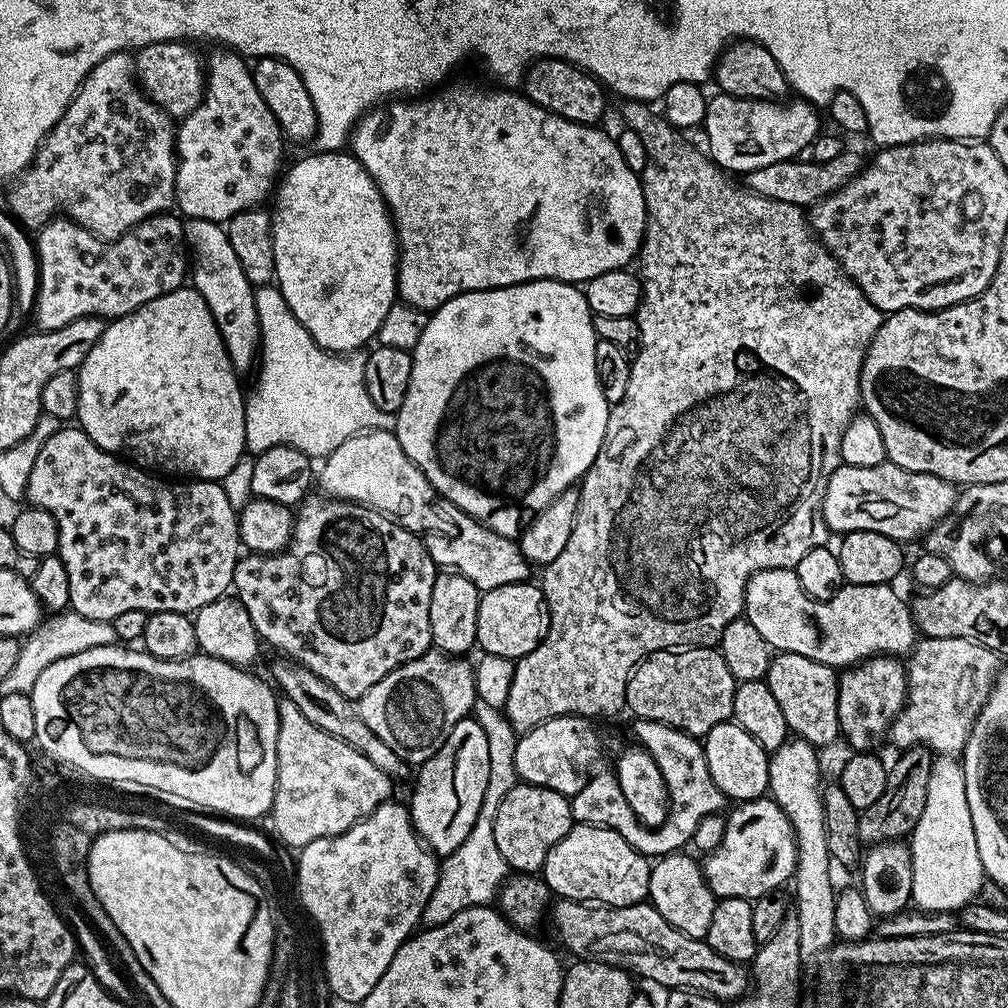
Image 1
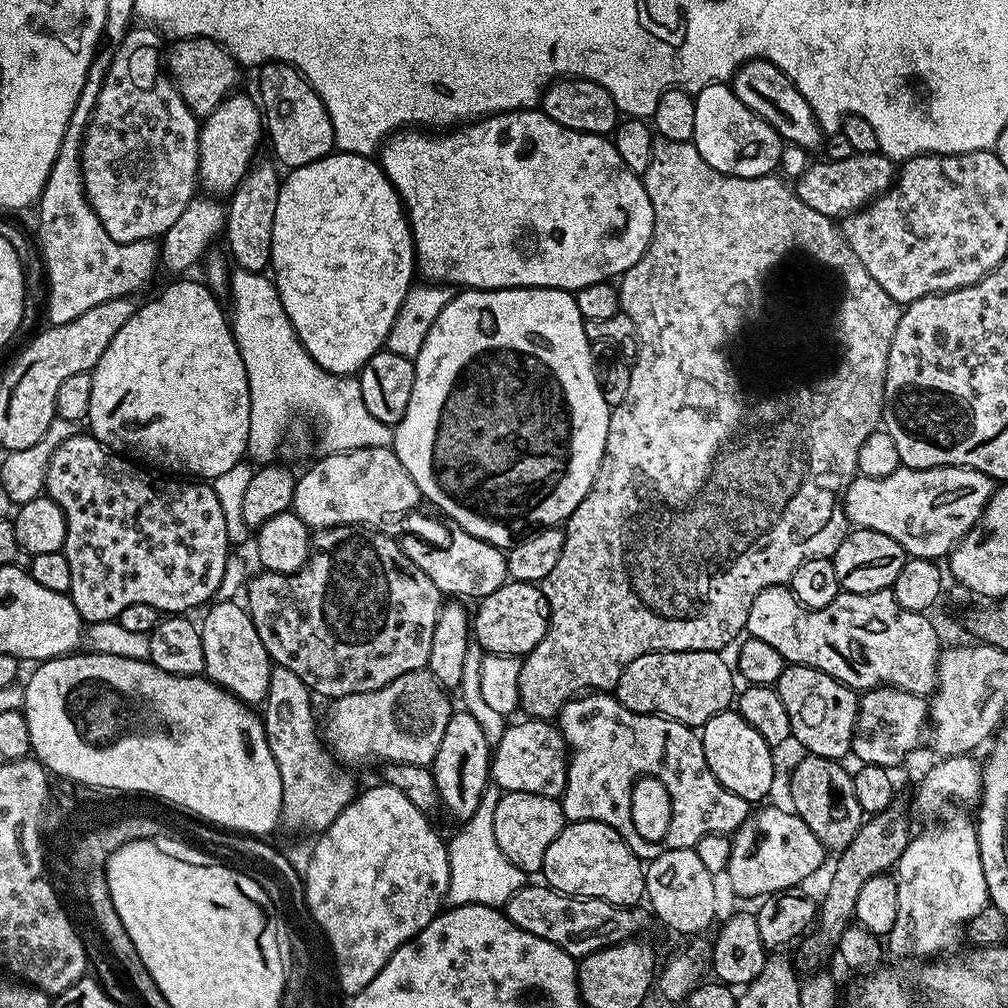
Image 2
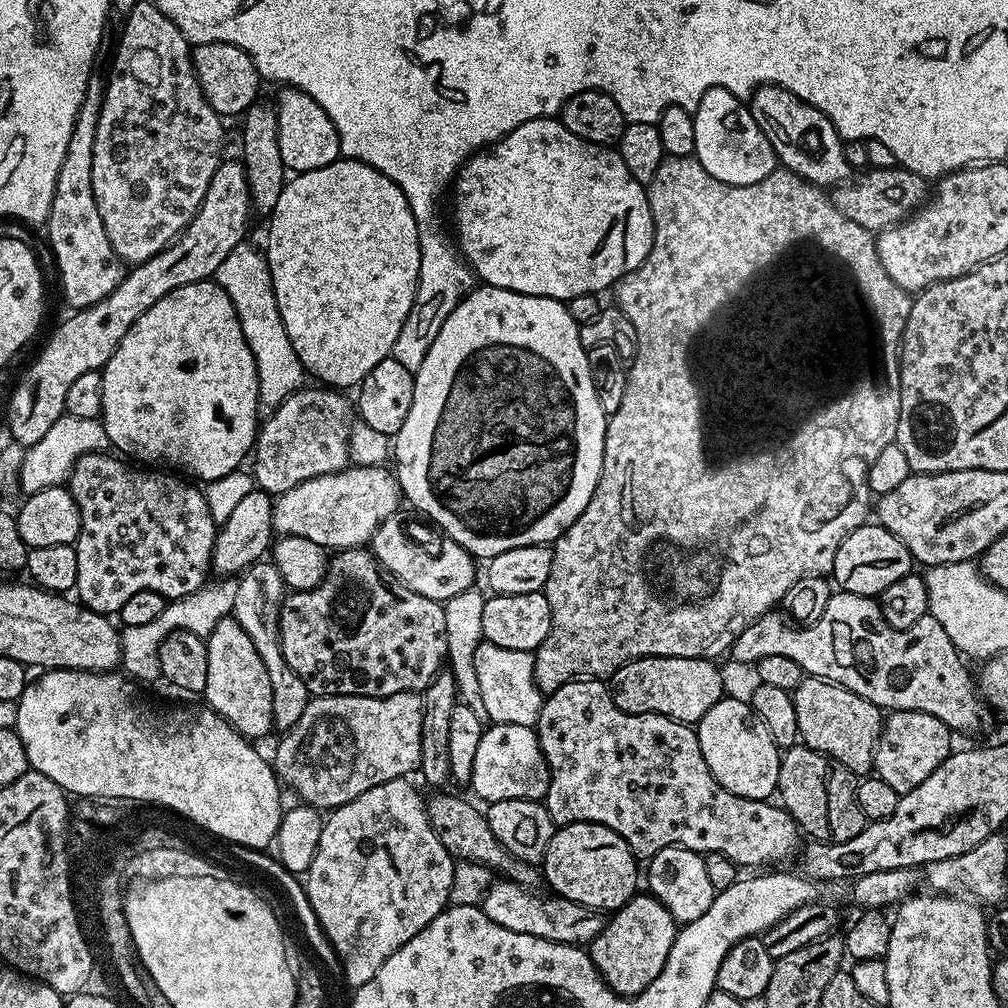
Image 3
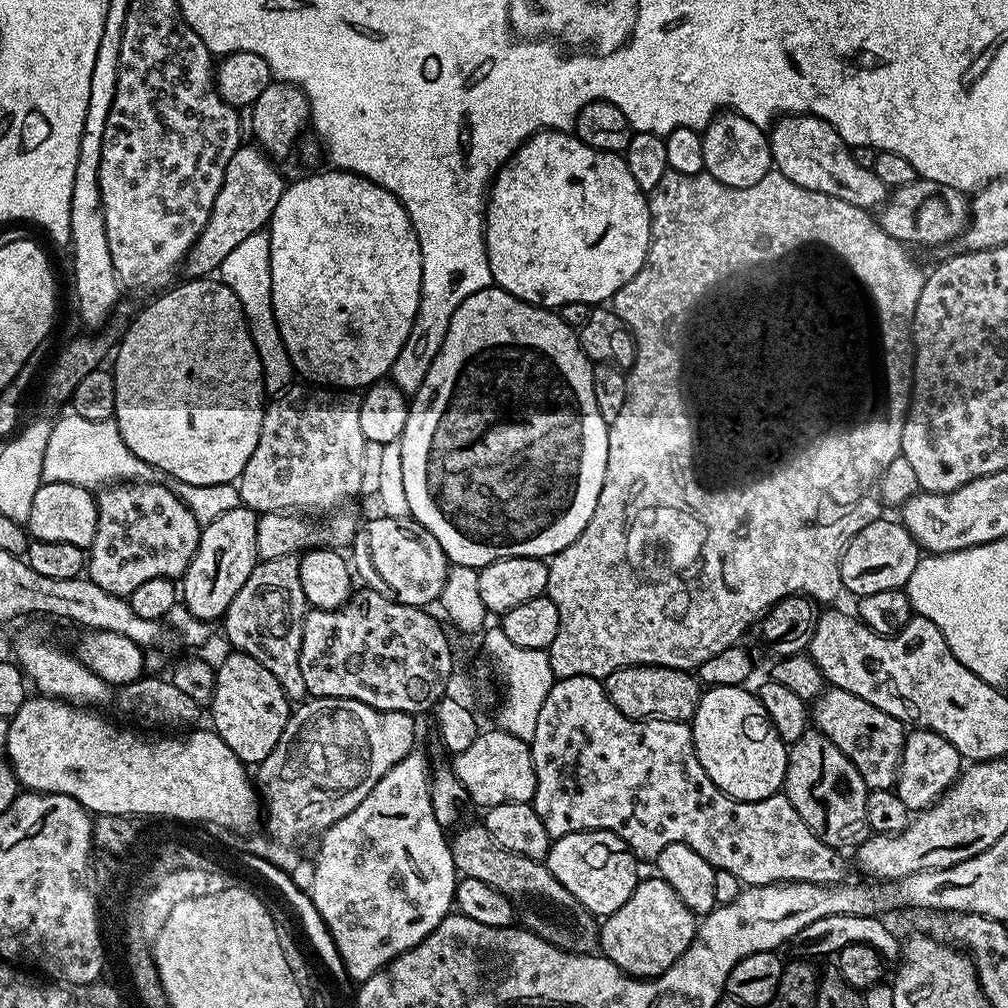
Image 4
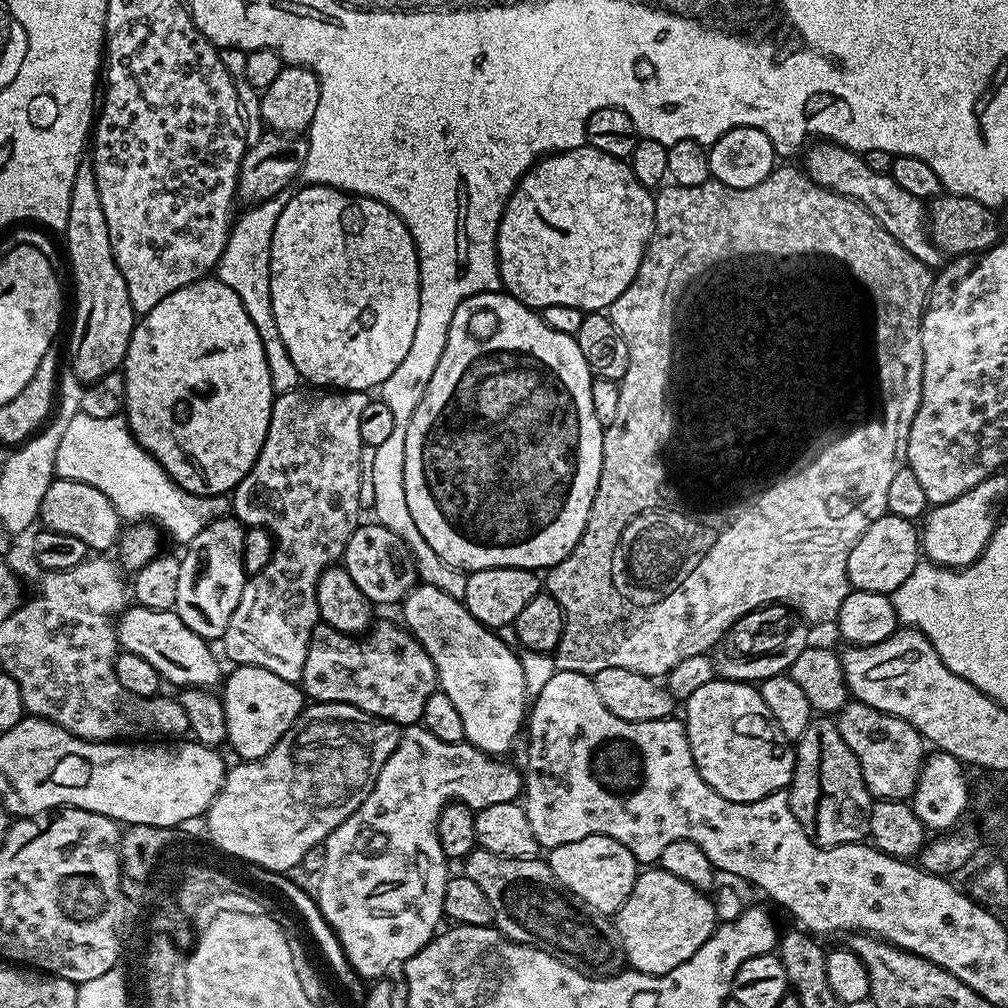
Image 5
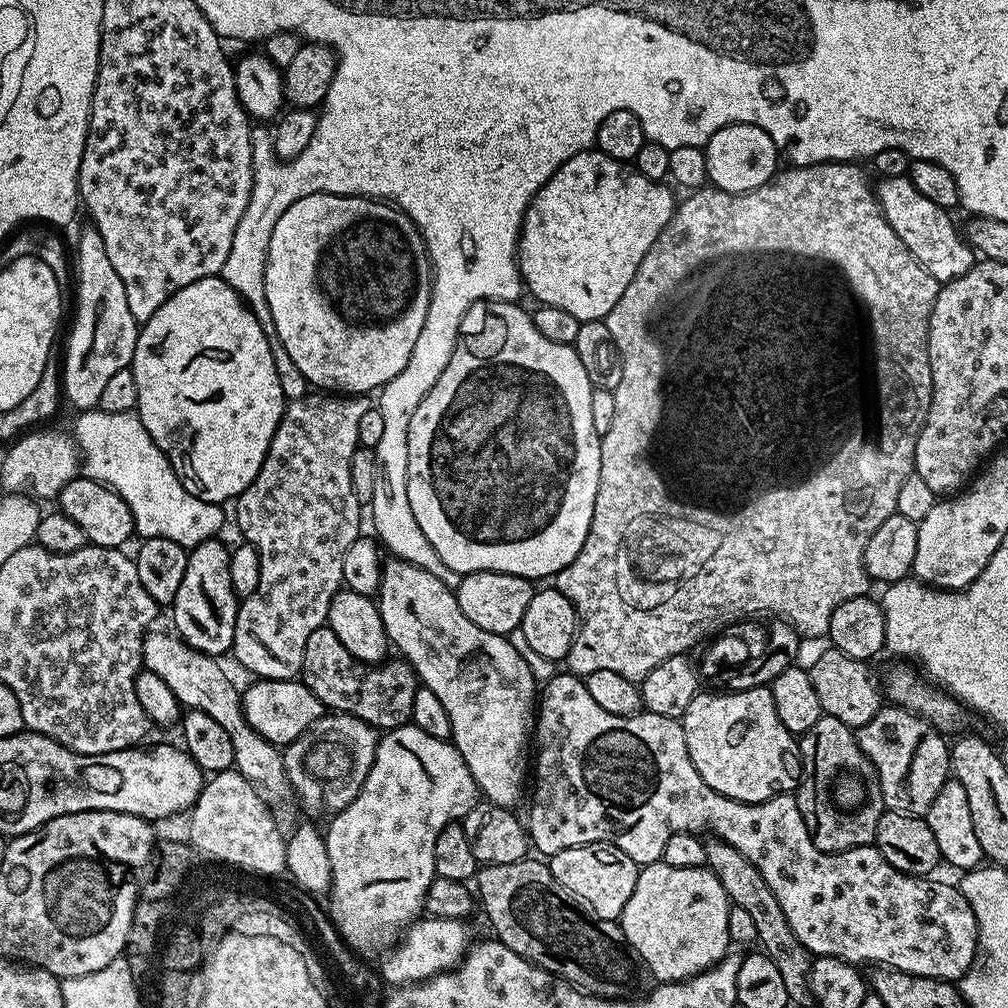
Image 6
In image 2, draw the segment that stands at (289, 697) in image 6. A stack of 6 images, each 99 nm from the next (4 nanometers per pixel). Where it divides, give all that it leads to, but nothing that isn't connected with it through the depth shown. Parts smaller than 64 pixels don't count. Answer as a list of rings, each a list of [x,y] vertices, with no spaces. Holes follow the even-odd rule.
[[[217,599],[204,614],[204,621],[199,621],[198,627],[202,638],[204,672],[208,679],[244,704],[263,705],[274,665],[268,658],[266,646],[262,646],[262,638],[258,638],[258,630],[247,607],[236,600]]]

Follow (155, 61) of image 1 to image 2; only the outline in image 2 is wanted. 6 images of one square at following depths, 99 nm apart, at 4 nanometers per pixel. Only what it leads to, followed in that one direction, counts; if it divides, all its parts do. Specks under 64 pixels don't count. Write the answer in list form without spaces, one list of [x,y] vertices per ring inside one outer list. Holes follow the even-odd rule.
[[[187,36],[184,40],[176,40],[173,48],[166,52],[166,71],[172,77],[188,109],[198,118],[209,116],[223,100],[237,91],[236,83],[240,80],[241,65],[218,42],[205,36]]]

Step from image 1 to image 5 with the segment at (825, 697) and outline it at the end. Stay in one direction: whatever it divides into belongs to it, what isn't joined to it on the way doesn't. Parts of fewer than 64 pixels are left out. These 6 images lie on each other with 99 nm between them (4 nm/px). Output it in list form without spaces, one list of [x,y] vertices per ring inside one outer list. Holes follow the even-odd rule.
[[[859,702],[845,704],[835,721],[842,734],[842,742],[854,750],[854,758],[858,758],[864,781],[873,797],[907,801],[916,789],[926,759],[926,741],[917,728],[894,714],[874,710],[874,706]]]

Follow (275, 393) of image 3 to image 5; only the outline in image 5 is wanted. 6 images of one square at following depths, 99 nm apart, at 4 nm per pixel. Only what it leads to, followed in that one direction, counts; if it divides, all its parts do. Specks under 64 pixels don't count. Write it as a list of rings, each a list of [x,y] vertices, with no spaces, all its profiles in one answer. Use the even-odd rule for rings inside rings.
[[[280,198],[262,200],[253,203],[244,214],[233,223],[228,241],[220,263],[216,265],[215,275],[238,298],[242,298],[242,306],[246,306],[246,314],[250,314],[250,322],[258,330],[258,338],[262,338],[262,350],[266,354],[266,366],[270,370],[270,382],[273,393],[289,392],[301,387],[298,366],[294,366],[290,354],[286,354],[286,345],[282,342],[282,334],[278,334],[278,326],[274,322],[274,306],[270,302],[270,258],[274,226],[282,214],[285,201]]]

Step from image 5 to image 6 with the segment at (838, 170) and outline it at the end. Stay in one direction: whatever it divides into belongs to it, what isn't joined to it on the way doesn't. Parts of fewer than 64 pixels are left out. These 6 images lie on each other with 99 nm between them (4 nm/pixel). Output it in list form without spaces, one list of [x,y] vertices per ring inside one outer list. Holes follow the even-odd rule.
[[[907,176],[889,180],[881,179],[879,183],[874,188],[876,199],[880,201],[880,209],[886,222],[890,222],[894,234],[898,234],[898,238],[902,238],[902,246],[906,246],[906,250],[910,250],[912,257],[941,284],[948,284],[954,278],[962,278],[962,274],[966,274],[966,270],[970,270],[976,263],[978,256],[972,245],[962,235],[961,229],[959,232],[955,222],[948,217],[951,216],[949,209],[934,206],[934,202],[930,202],[930,198],[925,198],[918,190],[914,190],[914,182],[910,182]]]

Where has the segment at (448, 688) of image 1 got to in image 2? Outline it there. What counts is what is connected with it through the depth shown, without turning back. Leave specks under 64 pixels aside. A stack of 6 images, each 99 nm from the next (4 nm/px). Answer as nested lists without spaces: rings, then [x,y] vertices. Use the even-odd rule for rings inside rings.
[[[427,670],[402,674],[402,678],[394,678],[394,682],[373,692],[337,696],[329,703],[332,705],[328,708],[324,724],[322,720],[322,739],[325,745],[335,749],[341,761],[364,760],[372,755],[389,764],[431,765],[438,754],[438,746],[442,746],[442,734],[446,734],[446,726],[454,711],[448,696],[449,693]]]

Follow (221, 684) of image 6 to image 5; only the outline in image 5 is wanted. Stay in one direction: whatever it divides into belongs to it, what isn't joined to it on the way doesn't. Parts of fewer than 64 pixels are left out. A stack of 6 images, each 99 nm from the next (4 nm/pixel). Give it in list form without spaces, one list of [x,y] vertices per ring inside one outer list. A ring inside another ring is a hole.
[[[134,604],[120,614],[115,625],[119,647],[144,658],[165,683],[170,682],[176,688],[201,687],[209,690],[221,683],[224,670],[221,670],[211,650],[213,647],[190,630],[174,610],[156,611]]]

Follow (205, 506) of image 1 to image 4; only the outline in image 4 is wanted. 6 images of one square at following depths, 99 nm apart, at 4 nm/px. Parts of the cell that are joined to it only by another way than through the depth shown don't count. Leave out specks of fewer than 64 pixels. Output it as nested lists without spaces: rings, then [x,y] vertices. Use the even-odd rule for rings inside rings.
[[[117,482],[96,496],[98,522],[86,556],[86,576],[112,595],[126,598],[150,578],[183,577],[198,550],[202,525],[175,491],[160,483]]]

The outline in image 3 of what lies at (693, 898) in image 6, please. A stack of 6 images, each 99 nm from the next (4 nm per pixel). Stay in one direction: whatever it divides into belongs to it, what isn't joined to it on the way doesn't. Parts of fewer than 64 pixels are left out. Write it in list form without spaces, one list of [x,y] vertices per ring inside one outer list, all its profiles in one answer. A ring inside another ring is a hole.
[[[651,894],[633,896],[623,908],[615,909],[611,916],[590,945],[592,965],[617,996],[637,996],[650,986],[650,982],[654,982],[654,978],[658,978],[658,974],[662,974],[662,966],[666,966],[670,946],[674,946],[678,921]]]

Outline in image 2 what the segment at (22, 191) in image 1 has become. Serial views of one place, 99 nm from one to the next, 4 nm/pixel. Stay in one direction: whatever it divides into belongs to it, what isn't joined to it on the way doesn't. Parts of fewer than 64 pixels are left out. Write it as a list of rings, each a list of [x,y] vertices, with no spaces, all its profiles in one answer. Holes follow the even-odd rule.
[[[132,26],[120,48],[116,49],[113,61],[110,63],[109,72],[102,82],[101,93],[98,94],[97,106],[93,110],[92,120],[84,133],[80,152],[81,170],[84,172],[84,193],[88,195],[90,206],[94,210],[94,214],[98,214],[106,234],[110,234],[110,238],[114,238],[114,242],[119,244],[129,244],[139,240],[156,240],[163,237],[164,232],[170,230],[170,226],[174,226],[174,222],[178,222],[178,217],[182,215],[182,210],[186,210],[186,206],[197,195],[198,181],[200,179],[201,121],[188,109],[180,89],[176,87],[172,77],[162,67],[162,52],[156,49],[160,44],[160,40],[162,41],[161,33],[155,27],[143,27]]]

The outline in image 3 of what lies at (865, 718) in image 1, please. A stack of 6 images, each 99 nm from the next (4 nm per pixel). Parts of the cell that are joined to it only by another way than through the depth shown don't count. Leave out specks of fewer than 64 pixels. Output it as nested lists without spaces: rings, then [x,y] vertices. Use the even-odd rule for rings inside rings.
[[[889,711],[882,724],[882,742],[876,746],[875,775],[901,794],[914,790],[952,755],[952,739],[952,729],[946,726],[946,722],[934,718],[934,714]]]

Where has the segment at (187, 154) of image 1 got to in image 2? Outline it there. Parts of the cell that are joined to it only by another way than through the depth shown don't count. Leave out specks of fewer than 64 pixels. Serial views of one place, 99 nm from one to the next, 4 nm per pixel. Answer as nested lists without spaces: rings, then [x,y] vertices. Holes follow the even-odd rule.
[[[233,94],[223,100],[213,112],[203,117],[200,126],[200,179],[203,191],[208,194],[231,194],[242,182],[257,159],[260,139],[266,136],[261,106],[253,97]]]

